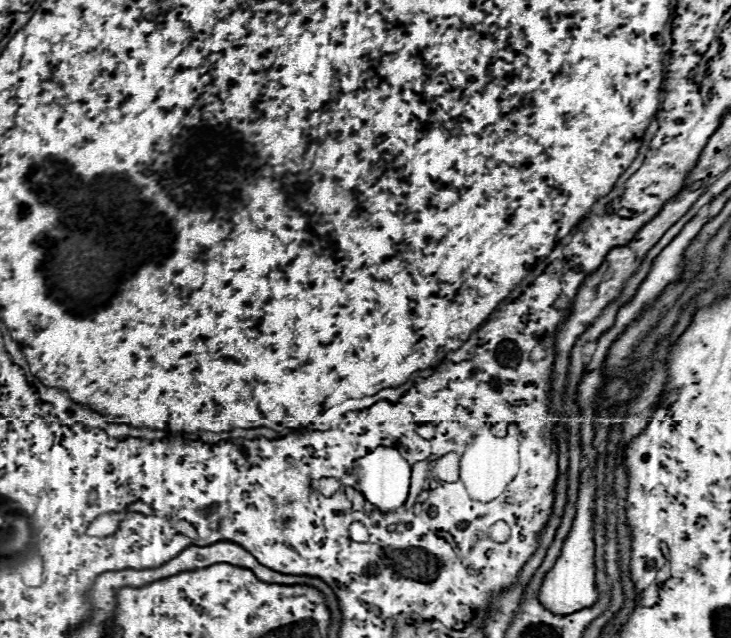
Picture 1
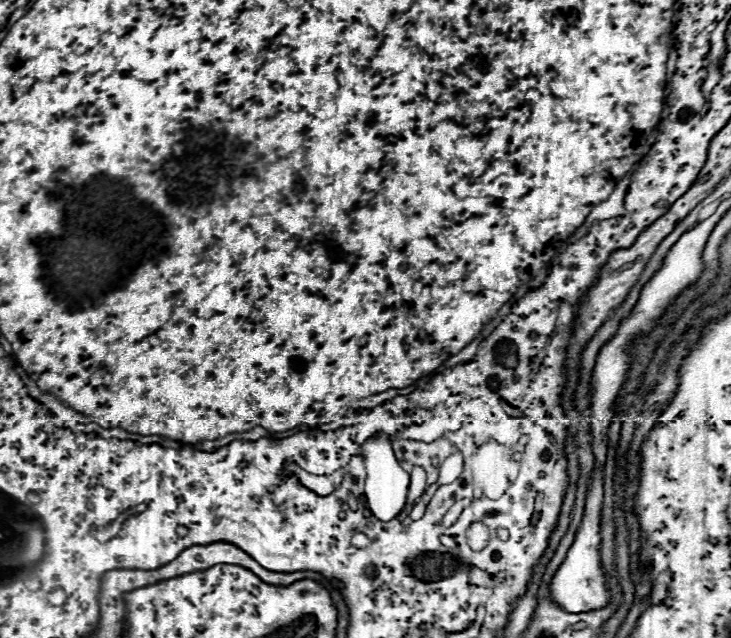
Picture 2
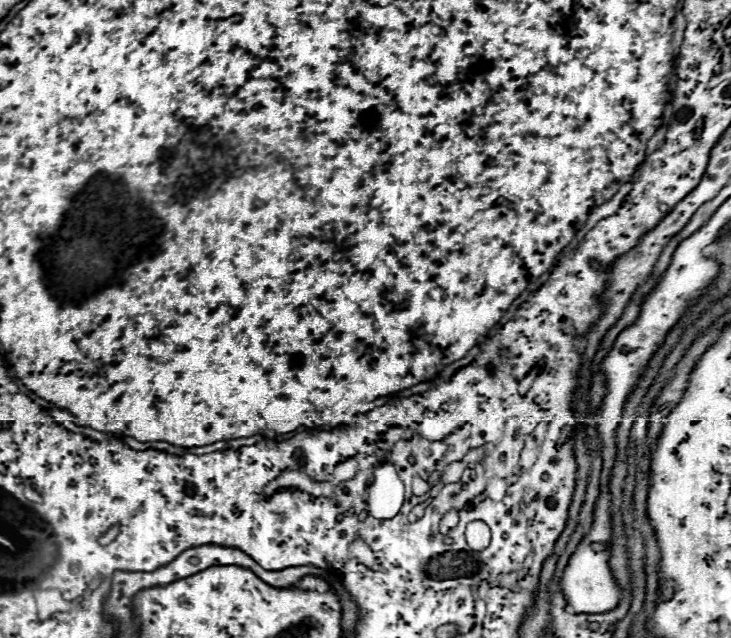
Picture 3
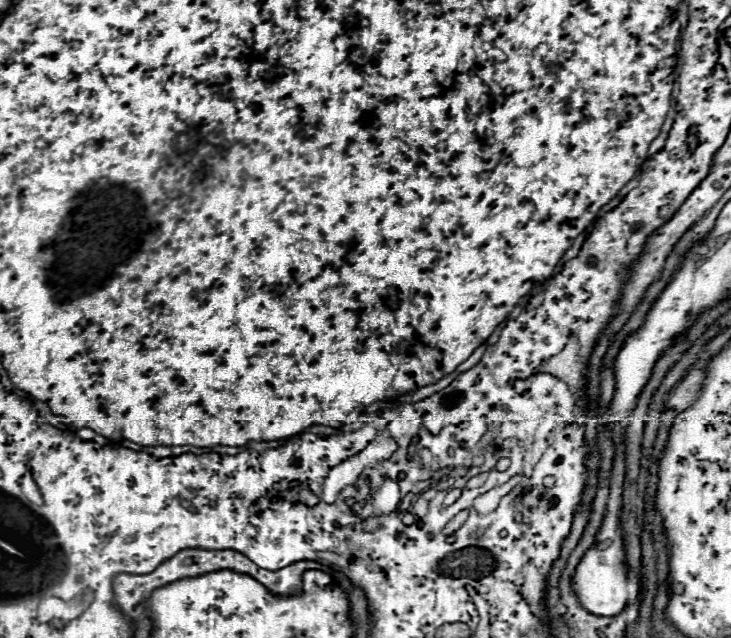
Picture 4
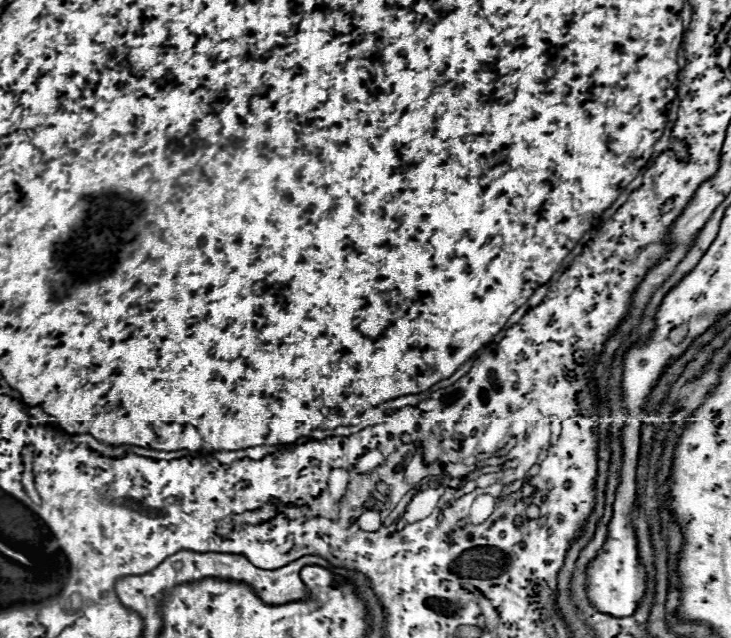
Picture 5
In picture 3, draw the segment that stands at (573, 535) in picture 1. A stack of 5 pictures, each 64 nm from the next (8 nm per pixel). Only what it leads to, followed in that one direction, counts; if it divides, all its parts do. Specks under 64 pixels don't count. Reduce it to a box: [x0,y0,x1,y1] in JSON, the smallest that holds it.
[560,500,620,614]

